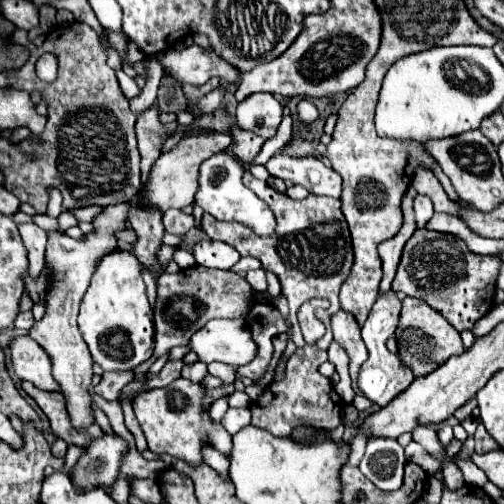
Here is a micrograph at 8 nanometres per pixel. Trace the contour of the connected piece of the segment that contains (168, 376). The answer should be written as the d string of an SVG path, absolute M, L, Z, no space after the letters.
M168 361L168 363L164 365L164 369L162 369L162 371L156 375L156 379L148 379L148 381L146 381L144 391L148 391L148 389L158 389L158 387L166 387L166 385L170 385L172 381L176 381L176 379L180 377L182 367L184 367L184 361Z

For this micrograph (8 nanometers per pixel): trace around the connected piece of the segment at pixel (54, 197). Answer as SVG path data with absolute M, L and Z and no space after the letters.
M50 191L50 203L48 203L48 211L46 211L46 215L50 215L50 217L58 217L62 213L62 195L60 195L60 191Z

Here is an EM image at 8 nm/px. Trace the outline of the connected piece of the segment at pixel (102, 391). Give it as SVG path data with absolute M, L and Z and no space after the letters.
M134 371L104 373L102 381L94 387L94 391L98 395L102 395L104 399L112 401L112 399L118 399L118 395L122 393L122 387L126 387L126 383L130 383L130 379L134 379Z

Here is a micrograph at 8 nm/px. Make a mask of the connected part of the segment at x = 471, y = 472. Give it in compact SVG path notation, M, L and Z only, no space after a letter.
M458 461L458 465L460 465L462 473L464 473L466 483L472 483L472 485L482 487L482 485L488 481L488 477L484 475L484 471L482 471L482 469L478 469L472 461Z

